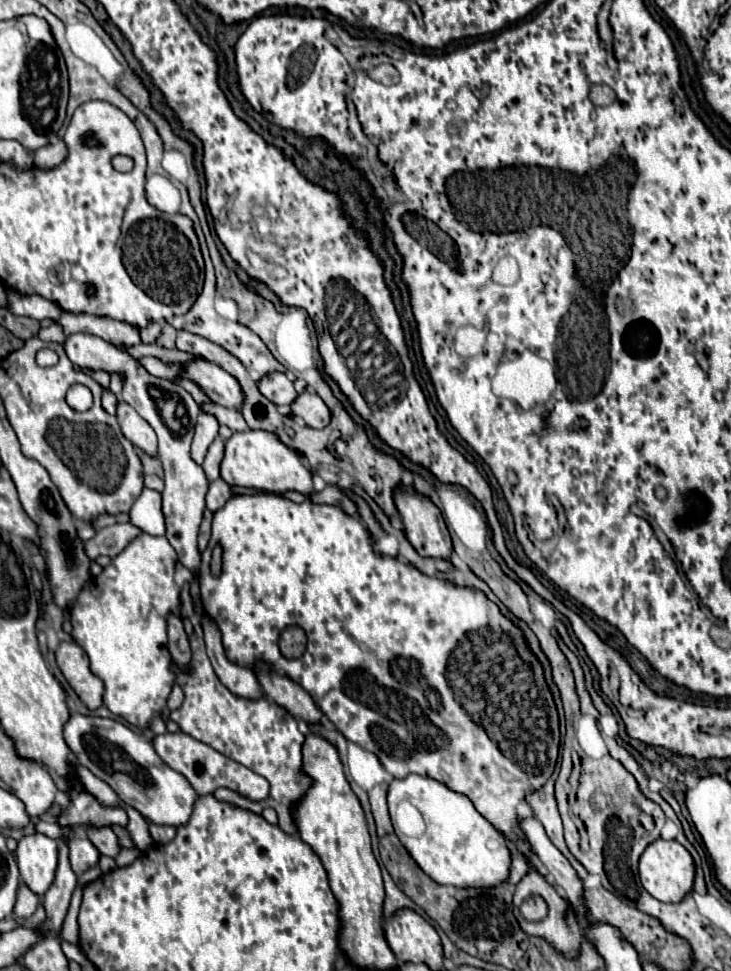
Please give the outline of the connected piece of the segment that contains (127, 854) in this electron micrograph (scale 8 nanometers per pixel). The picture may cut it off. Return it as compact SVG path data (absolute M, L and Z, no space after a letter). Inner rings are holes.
M122 848L119 855L115 858L117 867L124 867L131 864L140 856L141 852L136 848Z

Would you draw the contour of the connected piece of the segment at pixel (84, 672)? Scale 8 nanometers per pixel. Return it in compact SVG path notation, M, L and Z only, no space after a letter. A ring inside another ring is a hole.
M63 641L55 651L55 659L57 659L57 665L63 677L73 687L73 691L79 695L79 699L89 709L101 707L103 681L89 671L89 659L85 651L73 641Z

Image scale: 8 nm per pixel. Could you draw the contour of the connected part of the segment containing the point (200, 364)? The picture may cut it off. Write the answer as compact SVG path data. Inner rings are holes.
M195 357L193 361L181 361L175 363L179 367L179 375L183 379L193 381L199 385L199 389L213 401L229 409L239 409L243 403L243 393L239 383L223 371L219 365L209 363L201 357Z

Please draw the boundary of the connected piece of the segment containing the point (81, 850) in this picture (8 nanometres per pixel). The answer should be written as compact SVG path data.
M75 835L69 841L69 861L75 871L75 875L83 875L85 871L99 865L99 851L91 841L87 841L85 835Z

